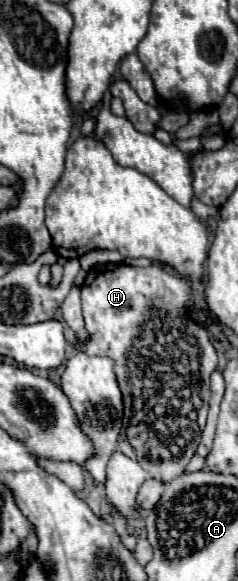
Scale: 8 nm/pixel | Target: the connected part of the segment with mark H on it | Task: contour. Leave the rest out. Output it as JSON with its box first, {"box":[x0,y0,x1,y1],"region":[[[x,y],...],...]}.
{"box":[80,263,216,483],"region":[[[154,263],[150,267],[132,267],[132,265],[98,265],[94,269],[88,271],[84,287],[82,287],[82,309],[84,309],[84,323],[86,323],[86,331],[90,333],[88,341],[82,341],[80,347],[84,353],[88,355],[106,355],[114,361],[114,373],[122,391],[122,403],[124,403],[124,419],[122,419],[122,429],[120,429],[120,437],[118,437],[118,449],[128,455],[130,459],[138,461],[142,465],[142,469],[146,469],[154,479],[162,481],[162,483],[170,483],[182,475],[186,475],[186,467],[190,463],[190,459],[194,457],[198,445],[200,445],[200,437],[206,425],[206,417],[208,417],[208,401],[210,401],[210,373],[216,369],[216,351],[214,345],[210,341],[210,335],[206,331],[206,327],[198,321],[194,321],[190,317],[190,311],[194,311],[194,299],[192,299],[192,285],[188,277],[178,275],[172,267],[162,265],[162,263]]]}

